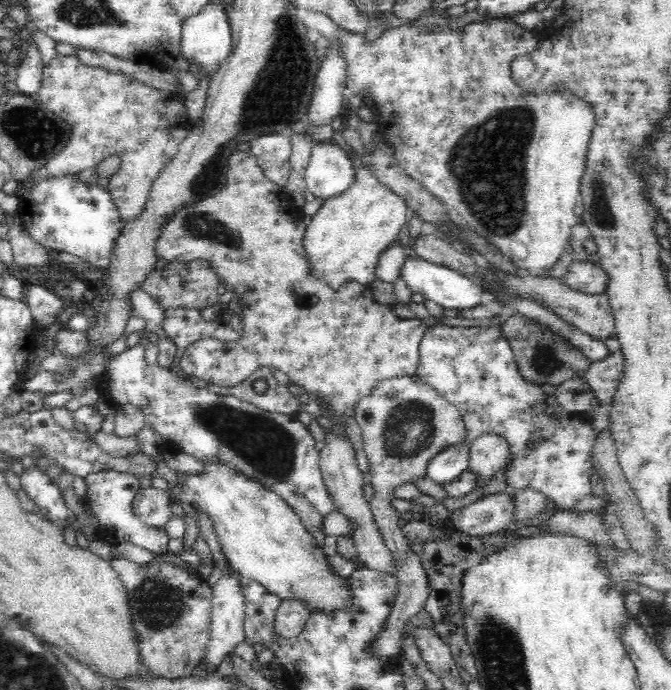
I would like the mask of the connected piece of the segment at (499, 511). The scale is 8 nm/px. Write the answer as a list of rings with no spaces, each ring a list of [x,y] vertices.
[[[507,494],[483,496],[473,504],[452,508],[445,523],[456,532],[470,536],[491,535],[505,529],[513,521]]]

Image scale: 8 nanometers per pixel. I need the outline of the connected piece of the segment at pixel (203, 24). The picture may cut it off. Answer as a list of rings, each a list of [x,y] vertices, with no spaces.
[[[209,3],[200,14],[182,20],[179,57],[193,70],[200,81],[211,78],[231,52],[231,28],[221,4]]]

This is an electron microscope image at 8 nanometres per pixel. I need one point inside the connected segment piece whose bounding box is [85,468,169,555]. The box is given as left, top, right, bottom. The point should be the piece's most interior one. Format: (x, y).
(110, 494)

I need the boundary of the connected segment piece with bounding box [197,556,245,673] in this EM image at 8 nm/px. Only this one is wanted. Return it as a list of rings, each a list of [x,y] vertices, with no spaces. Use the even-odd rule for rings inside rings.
[[[220,556],[220,558],[215,560],[218,568],[222,570],[222,576],[220,576],[220,579],[212,589],[211,615],[213,639],[209,642],[209,652],[205,658],[205,665],[201,666],[202,670],[198,670],[198,673],[215,670],[225,655],[232,652],[235,646],[245,639],[245,596],[241,587],[241,580],[224,556]]]

